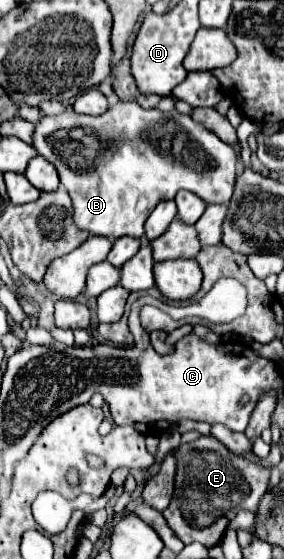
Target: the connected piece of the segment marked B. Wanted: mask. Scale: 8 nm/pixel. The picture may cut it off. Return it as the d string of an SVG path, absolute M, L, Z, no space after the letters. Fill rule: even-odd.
M117 102L101 116L81 116L71 106L63 114L43 116L33 134L35 150L49 160L73 200L73 222L81 230L97 236L143 238L143 224L161 200L173 200L177 190L195 192L207 204L229 204L237 180L235 150L209 132L191 116L175 110L145 110L137 102ZM57 130L89 130L101 142L101 154L89 170L73 170L57 150L53 150L53 134ZM145 134L163 134L161 142L153 142Z

